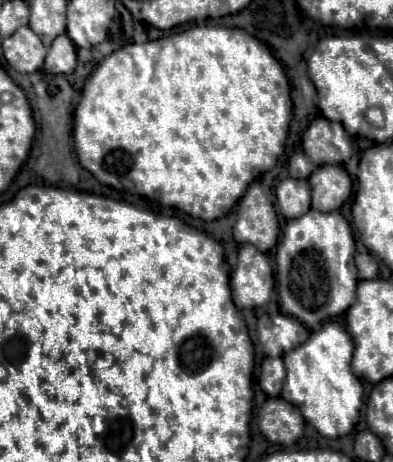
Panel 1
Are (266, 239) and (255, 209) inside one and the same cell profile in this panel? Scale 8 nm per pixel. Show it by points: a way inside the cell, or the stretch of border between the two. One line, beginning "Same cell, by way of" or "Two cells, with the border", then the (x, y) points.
Same cell, by way of (268, 237), (265, 222)

